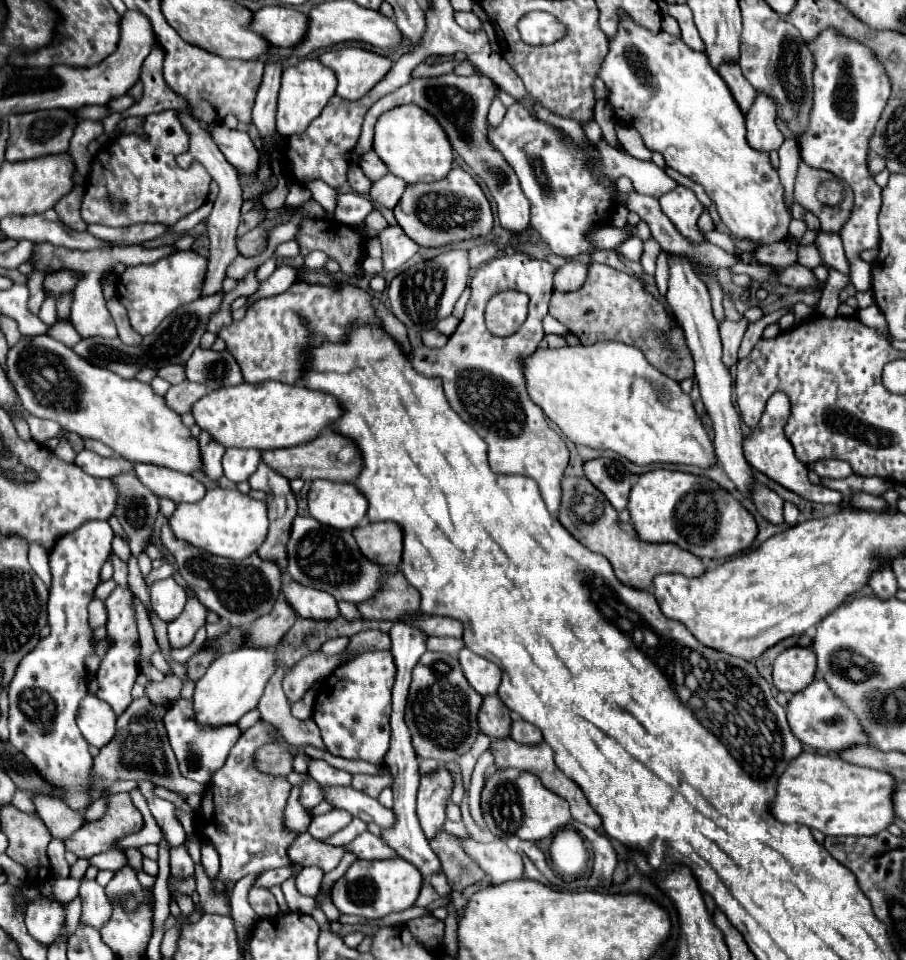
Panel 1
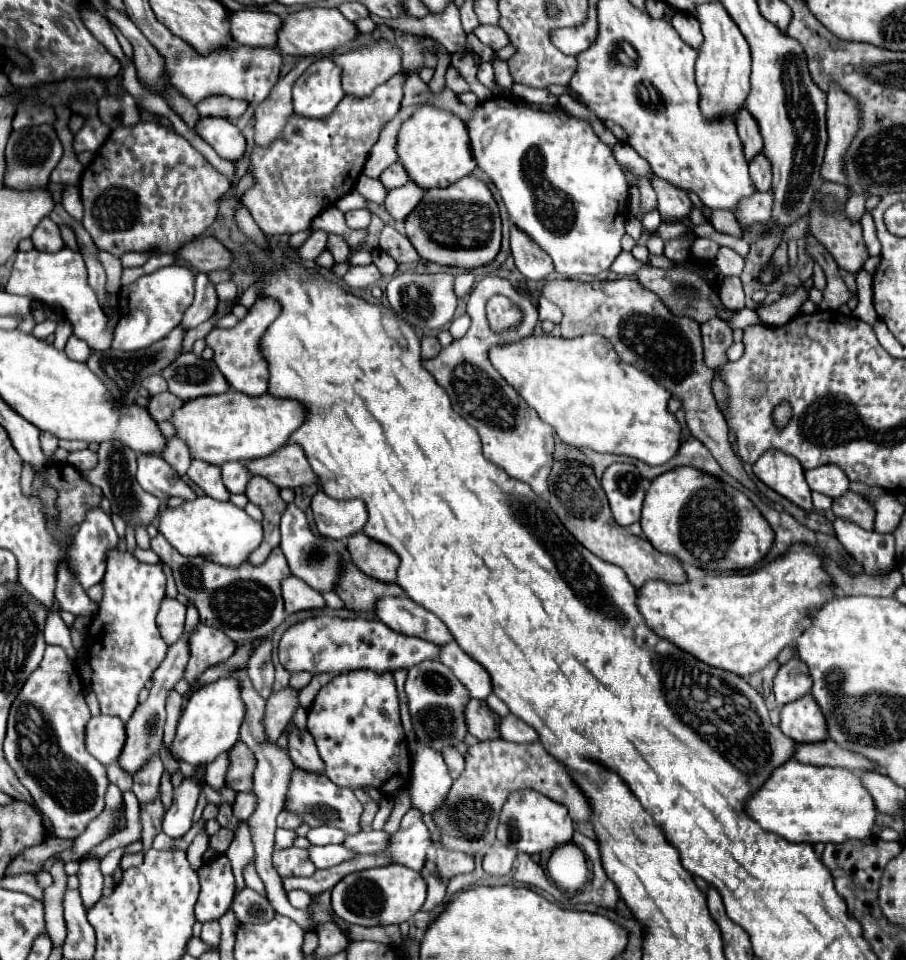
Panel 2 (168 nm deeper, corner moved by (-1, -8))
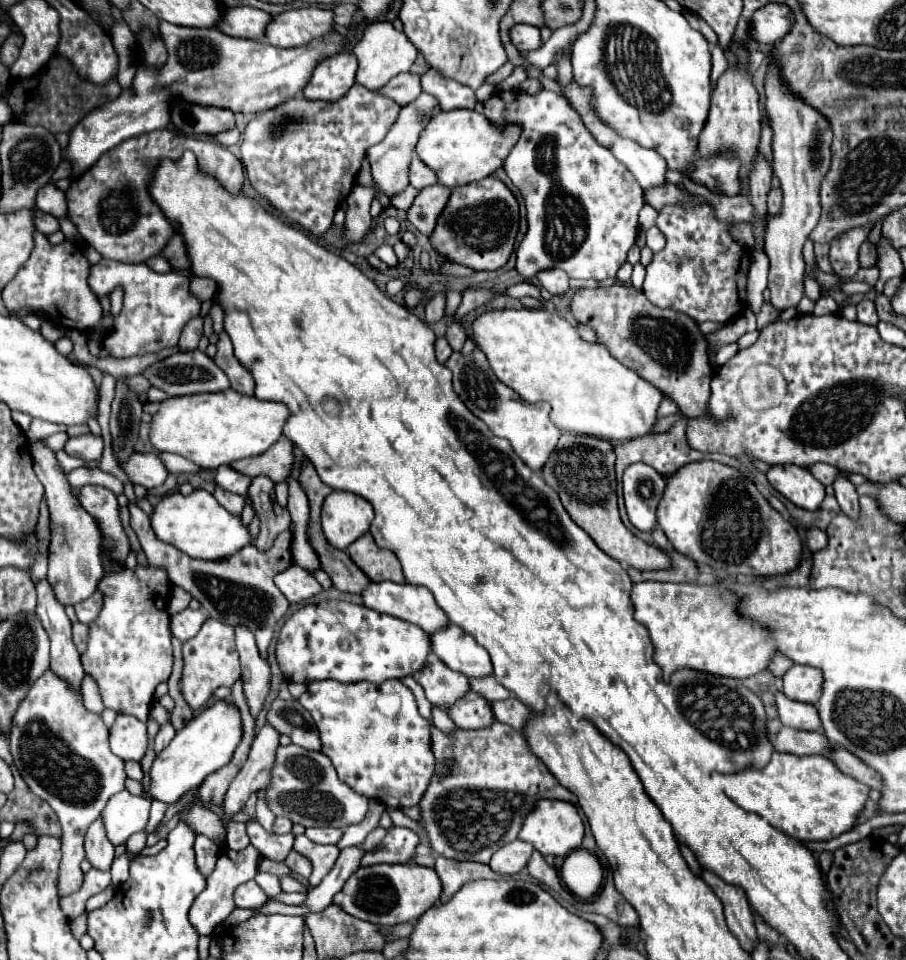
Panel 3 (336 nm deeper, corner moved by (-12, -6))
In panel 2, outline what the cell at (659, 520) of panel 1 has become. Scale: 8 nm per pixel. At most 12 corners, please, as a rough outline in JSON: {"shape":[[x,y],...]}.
{"shape":[[691,466],[651,482],[641,528],[707,572],[775,542],[741,490]]}

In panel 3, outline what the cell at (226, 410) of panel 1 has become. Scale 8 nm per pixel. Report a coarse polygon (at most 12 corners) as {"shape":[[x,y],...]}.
{"shape":[[240,392],[168,398],[150,440],[202,468],[266,452],[290,410]]}

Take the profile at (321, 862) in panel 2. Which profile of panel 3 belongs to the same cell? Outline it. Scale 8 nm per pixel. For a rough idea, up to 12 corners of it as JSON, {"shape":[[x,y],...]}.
{"shape":[[296,836],[294,850],[312,862],[308,878],[318,886],[340,854],[338,846],[322,846]]}

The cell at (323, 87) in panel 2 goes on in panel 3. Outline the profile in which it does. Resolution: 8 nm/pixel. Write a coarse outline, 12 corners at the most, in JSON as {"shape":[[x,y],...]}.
{"shape":[[354,54],[324,60],[302,94],[340,100],[354,84]]}

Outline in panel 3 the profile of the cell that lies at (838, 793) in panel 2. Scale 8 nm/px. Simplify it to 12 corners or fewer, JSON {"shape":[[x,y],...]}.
{"shape":[[774,752],[720,778],[752,822],[802,842],[854,830],[870,788]]}

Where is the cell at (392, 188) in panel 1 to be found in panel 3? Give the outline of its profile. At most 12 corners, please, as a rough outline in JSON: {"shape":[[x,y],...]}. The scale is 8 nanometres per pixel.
{"shape":[[422,188],[406,212],[428,236],[444,210],[450,188]]}

